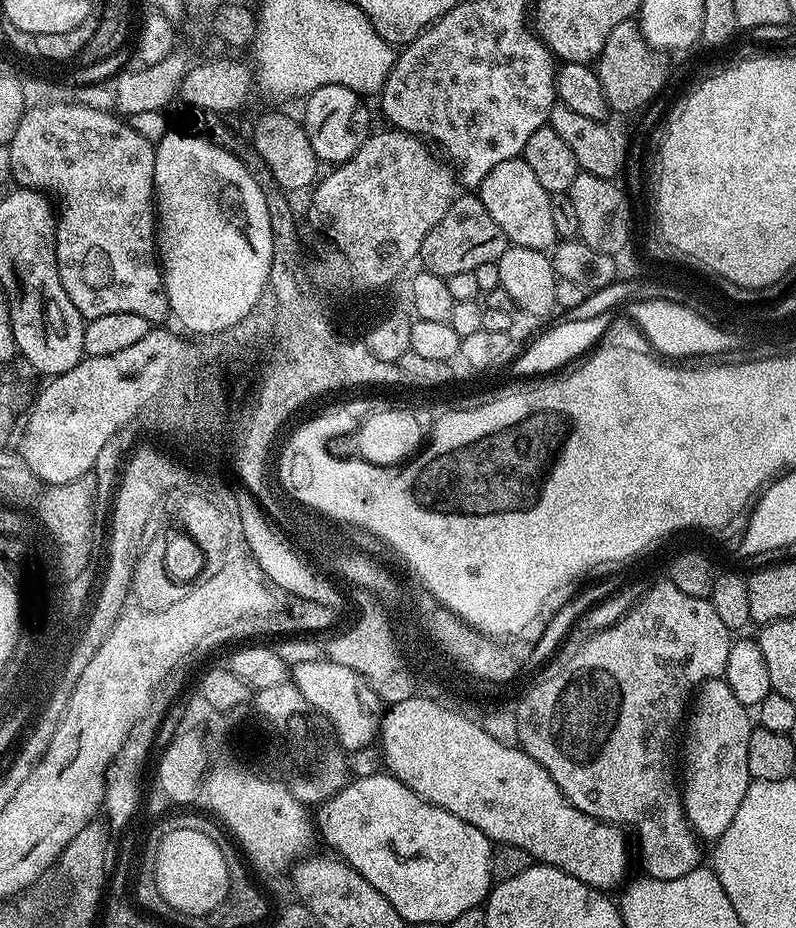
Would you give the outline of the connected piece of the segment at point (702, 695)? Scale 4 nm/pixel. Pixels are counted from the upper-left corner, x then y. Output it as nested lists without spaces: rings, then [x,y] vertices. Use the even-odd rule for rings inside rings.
[[[723,678],[705,680],[694,693],[690,711],[686,716],[688,733],[684,736],[684,772],[682,768],[682,799],[684,813],[688,815],[688,826],[701,841],[715,842],[722,834],[726,834],[726,826],[734,822],[734,814],[738,806],[742,806],[742,798],[746,798],[748,785],[752,783],[752,775],[746,766],[746,754],[750,750],[750,734],[754,720],[750,710],[738,698],[734,698],[734,690]]]

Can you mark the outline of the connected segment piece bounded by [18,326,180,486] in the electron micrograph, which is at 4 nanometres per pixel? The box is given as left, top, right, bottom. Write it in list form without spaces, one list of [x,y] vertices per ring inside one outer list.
[[[164,326],[153,327],[146,338],[134,342],[134,346],[129,346],[127,350],[118,350],[118,354],[87,357],[74,366],[74,370],[66,370],[66,374],[53,376],[45,383],[48,385],[37,394],[32,404],[18,447],[19,456],[40,482],[48,486],[75,485],[83,481],[80,479],[84,475],[87,477],[93,471],[98,454],[112,444],[116,432],[125,431],[128,416],[140,408],[140,396],[148,396],[148,392],[152,392],[152,384],[160,384],[160,380],[164,380],[168,364],[172,364],[172,360],[180,360],[180,344],[172,340],[175,334],[175,331]]]

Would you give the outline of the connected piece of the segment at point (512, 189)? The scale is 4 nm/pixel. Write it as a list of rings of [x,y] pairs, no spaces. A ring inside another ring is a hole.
[[[522,158],[498,162],[498,166],[494,166],[490,174],[486,174],[479,186],[478,195],[482,206],[490,210],[490,218],[494,218],[498,226],[502,226],[502,234],[506,234],[512,244],[548,250],[552,243],[557,243],[554,218],[550,214],[551,195],[542,190],[538,178]]]

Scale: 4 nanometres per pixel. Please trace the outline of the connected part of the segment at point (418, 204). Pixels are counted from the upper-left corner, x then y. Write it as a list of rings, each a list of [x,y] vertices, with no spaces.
[[[373,131],[367,142],[345,164],[335,165],[328,173],[325,171],[311,189],[312,201],[308,204],[309,222],[329,240],[332,248],[347,244],[348,252],[352,252],[352,264],[356,264],[356,272],[360,272],[368,284],[377,284],[379,288],[380,280],[392,284],[397,279],[396,275],[411,260],[419,257],[426,234],[434,230],[438,218],[446,214],[458,192],[449,169],[439,159],[436,161],[428,157],[430,150],[423,141],[408,132],[387,131]]]

